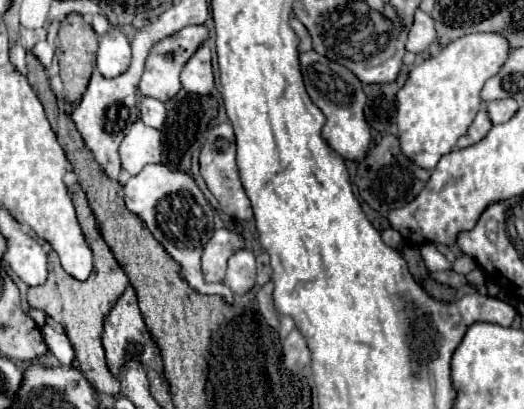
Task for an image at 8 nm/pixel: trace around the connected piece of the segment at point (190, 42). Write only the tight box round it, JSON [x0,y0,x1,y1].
[139,25,209,101]

